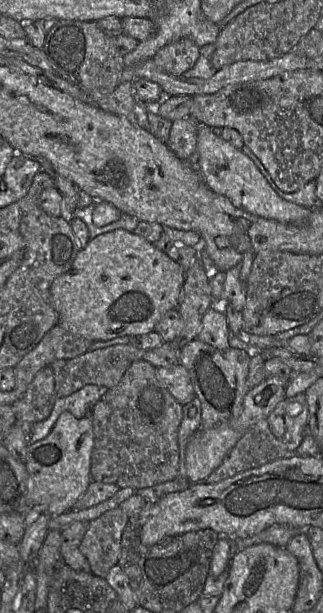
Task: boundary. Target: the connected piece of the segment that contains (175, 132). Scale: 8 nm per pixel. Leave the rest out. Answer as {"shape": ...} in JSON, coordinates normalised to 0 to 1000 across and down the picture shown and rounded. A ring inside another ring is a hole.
{"shape":[[[591,189],[533,199],[514,237],[563,263],[610,266],[610,214],[616,201]]]}

